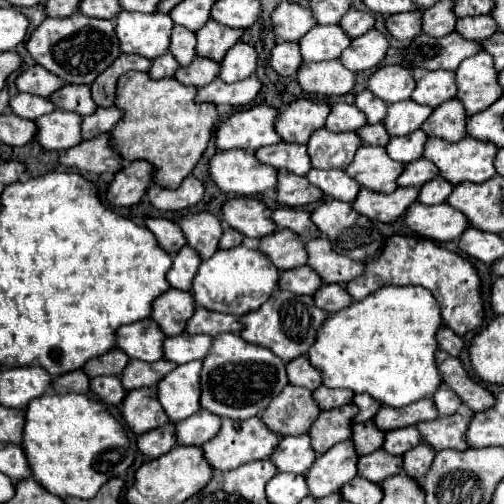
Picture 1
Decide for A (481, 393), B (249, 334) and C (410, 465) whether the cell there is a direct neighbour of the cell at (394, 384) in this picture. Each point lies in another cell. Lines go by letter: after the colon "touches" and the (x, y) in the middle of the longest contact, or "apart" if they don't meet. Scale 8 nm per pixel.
A: touches (437, 368)
B: touches (316, 334)
C: apart

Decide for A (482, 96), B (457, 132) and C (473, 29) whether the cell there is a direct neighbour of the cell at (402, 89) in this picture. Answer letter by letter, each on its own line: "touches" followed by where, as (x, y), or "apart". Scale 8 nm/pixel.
A: apart
B: apart
C: apart

